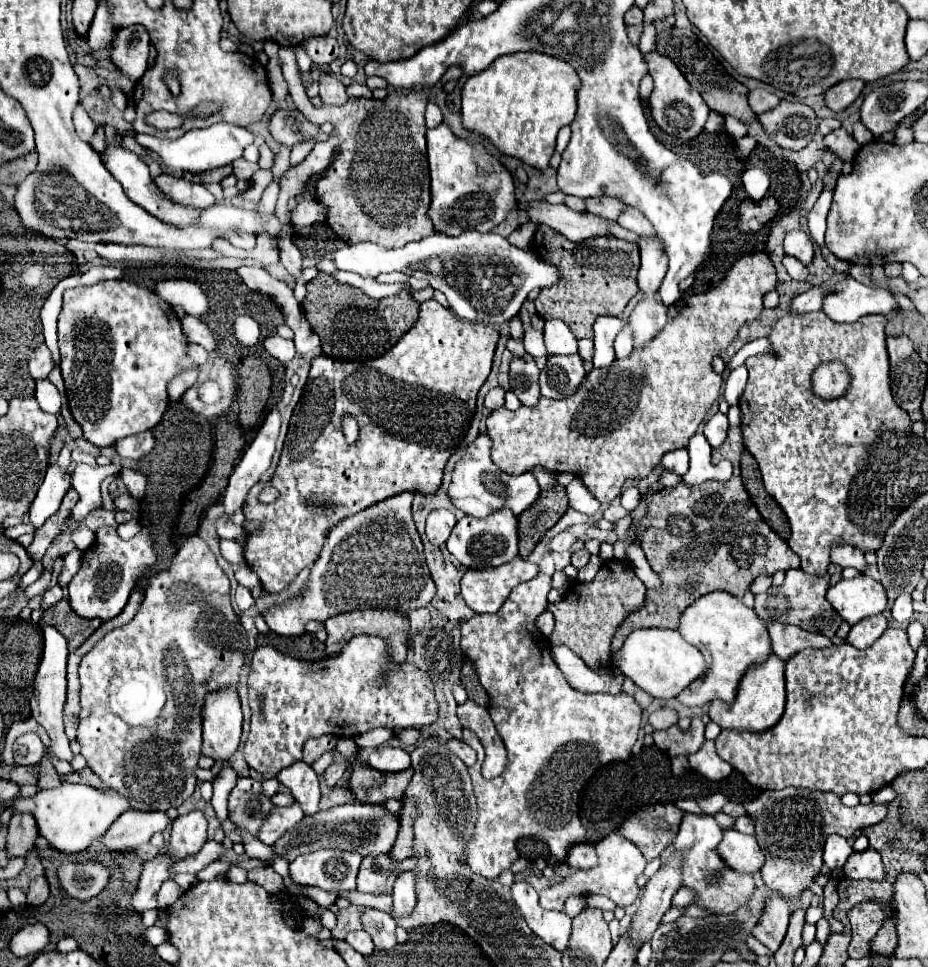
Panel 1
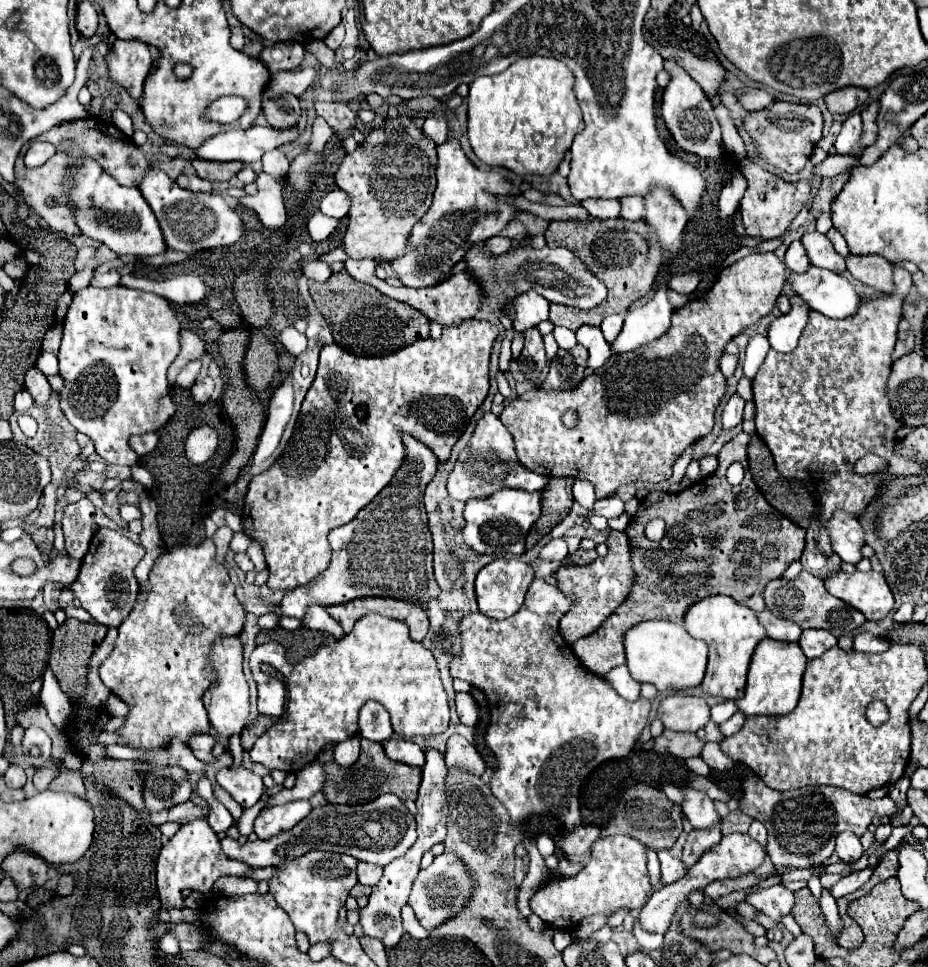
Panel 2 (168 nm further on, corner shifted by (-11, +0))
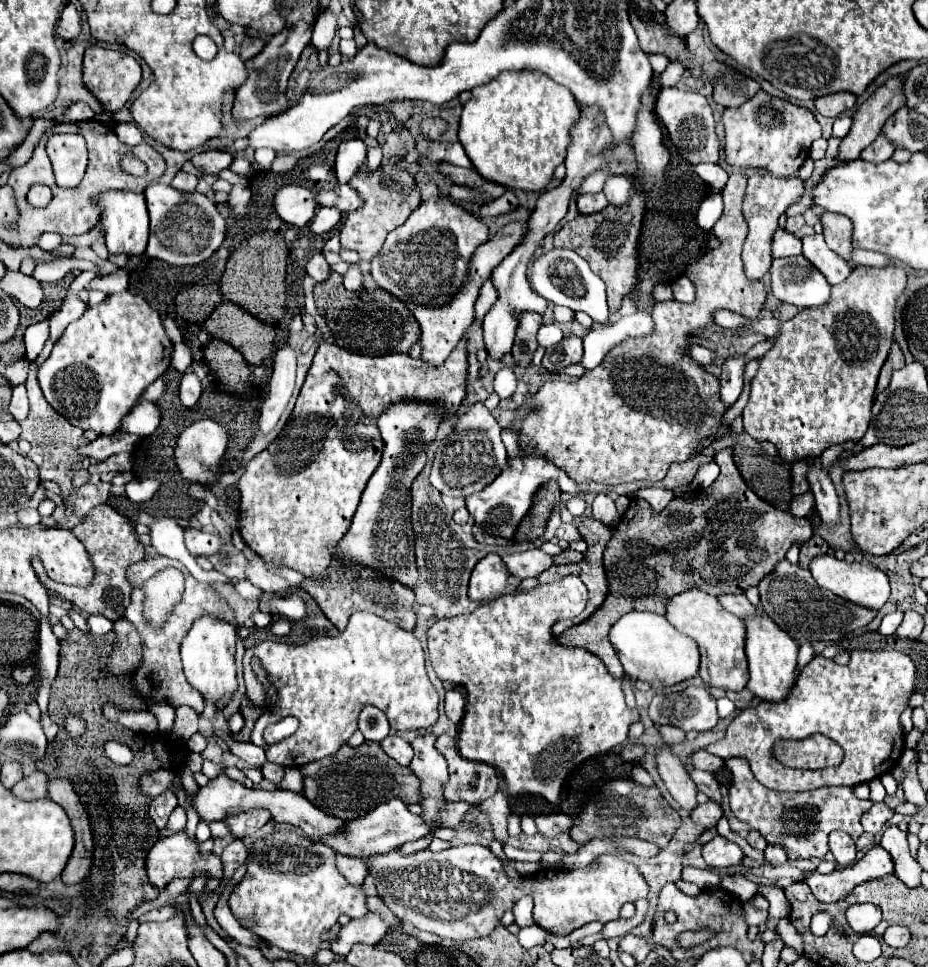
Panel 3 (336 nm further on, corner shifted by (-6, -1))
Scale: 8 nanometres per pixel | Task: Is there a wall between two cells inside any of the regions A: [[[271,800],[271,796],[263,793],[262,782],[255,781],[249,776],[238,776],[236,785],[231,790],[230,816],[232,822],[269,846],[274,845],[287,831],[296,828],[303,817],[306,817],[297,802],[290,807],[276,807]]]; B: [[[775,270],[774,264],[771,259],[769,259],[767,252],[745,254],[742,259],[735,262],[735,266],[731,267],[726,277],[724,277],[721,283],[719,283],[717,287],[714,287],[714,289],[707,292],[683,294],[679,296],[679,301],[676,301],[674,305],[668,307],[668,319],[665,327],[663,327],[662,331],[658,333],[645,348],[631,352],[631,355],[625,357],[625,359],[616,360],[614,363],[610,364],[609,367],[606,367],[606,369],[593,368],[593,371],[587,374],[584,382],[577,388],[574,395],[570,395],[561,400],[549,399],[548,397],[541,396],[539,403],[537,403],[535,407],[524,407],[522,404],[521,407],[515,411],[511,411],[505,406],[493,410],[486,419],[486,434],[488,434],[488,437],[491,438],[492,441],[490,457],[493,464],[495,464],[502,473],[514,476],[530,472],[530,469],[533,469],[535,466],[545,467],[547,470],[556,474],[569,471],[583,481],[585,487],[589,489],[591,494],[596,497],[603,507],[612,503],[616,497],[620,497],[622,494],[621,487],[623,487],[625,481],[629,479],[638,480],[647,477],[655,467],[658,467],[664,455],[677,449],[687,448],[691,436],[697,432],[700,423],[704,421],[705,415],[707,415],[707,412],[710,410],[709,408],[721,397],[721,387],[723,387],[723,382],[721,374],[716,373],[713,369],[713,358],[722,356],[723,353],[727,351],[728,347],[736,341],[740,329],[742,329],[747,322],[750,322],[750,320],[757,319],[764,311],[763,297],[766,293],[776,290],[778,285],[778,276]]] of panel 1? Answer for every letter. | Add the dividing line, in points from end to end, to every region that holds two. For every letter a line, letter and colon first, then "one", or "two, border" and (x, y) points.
A: two, border (275, 807), (264, 820), (257, 836)
B: one

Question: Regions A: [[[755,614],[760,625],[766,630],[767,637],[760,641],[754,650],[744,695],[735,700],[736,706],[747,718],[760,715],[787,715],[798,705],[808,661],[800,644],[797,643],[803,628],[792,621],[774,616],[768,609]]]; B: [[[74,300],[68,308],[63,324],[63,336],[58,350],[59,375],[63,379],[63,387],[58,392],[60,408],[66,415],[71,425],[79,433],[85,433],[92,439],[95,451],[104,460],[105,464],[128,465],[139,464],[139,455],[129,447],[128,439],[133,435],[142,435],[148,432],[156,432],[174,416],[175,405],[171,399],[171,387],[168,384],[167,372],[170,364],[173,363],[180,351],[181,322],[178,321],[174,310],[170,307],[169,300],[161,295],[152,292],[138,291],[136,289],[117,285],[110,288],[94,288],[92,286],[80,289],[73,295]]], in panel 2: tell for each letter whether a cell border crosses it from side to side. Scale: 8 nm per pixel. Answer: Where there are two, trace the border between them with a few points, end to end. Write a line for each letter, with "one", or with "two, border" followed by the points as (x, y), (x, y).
A: two, border (767, 636), (778, 640), (796, 642)
B: one

